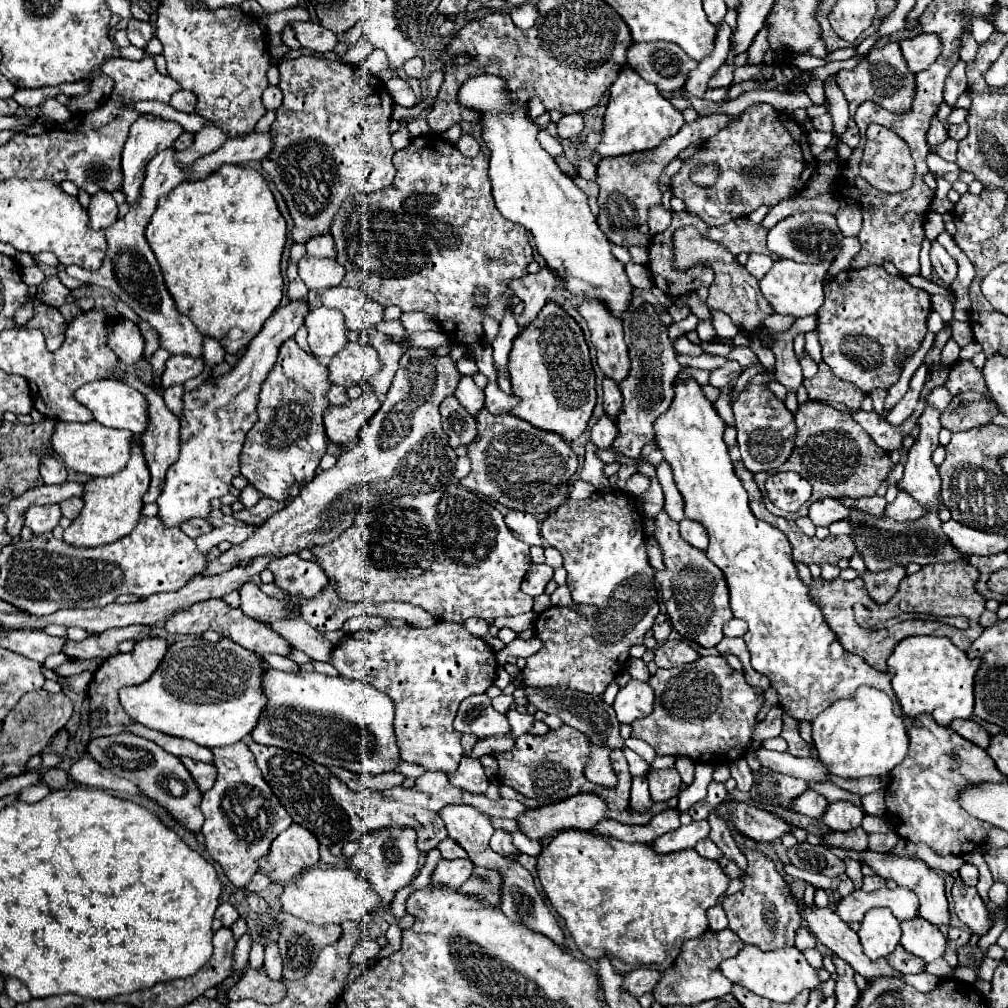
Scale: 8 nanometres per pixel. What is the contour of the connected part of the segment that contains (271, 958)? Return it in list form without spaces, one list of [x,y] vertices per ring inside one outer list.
[[[268,943],[264,967],[266,967],[266,975],[270,979],[276,979],[276,981],[282,979],[282,957],[278,953],[278,945],[276,943]]]

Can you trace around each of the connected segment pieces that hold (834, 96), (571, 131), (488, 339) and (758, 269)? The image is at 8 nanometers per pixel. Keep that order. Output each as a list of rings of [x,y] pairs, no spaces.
[[[836,81],[826,85],[826,97],[828,97],[828,103],[830,103],[828,111],[830,111],[832,119],[834,119],[834,135],[840,137],[846,131],[850,115],[848,115],[848,103],[846,103],[842,91],[838,89]]]
[[[578,113],[562,115],[562,119],[556,123],[556,127],[558,127],[560,137],[564,137],[564,139],[574,137],[574,135],[578,135],[582,131],[582,115],[578,115]]]
[[[484,317],[482,321],[485,337],[484,340],[486,343],[491,344],[492,341],[496,338],[499,331],[499,322],[491,317]]]
[[[750,253],[748,263],[746,263],[746,269],[748,269],[748,273],[752,273],[756,279],[762,279],[762,277],[770,271],[772,265],[774,265],[774,261],[772,261],[768,255]]]

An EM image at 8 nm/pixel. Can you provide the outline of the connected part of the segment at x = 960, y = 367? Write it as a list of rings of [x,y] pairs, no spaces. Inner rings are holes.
[[[970,361],[956,363],[956,367],[950,371],[946,387],[952,395],[960,395],[960,393],[966,393],[966,391],[976,391],[980,395],[988,393],[982,371],[976,369]]]

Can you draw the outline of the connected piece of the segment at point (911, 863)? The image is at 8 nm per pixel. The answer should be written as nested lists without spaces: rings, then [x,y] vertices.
[[[862,851],[860,853],[864,857],[864,863],[870,865],[880,877],[884,879],[894,879],[898,885],[910,889],[916,893],[918,901],[920,901],[920,911],[918,915],[926,921],[930,921],[936,927],[946,927],[950,925],[950,911],[948,911],[948,901],[944,895],[944,879],[932,871],[924,861],[920,859],[908,859],[908,857],[892,857],[886,853],[872,853],[872,851]]]

